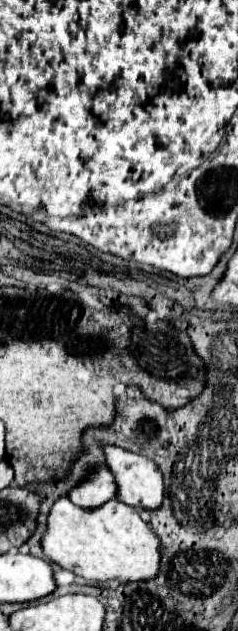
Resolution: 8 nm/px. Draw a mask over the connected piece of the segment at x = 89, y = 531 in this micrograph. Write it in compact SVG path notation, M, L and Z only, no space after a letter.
M60 497L50 515L48 515L48 529L42 537L42 549L46 557L50 557L60 567L88 579L88 581L110 581L116 579L120 583L136 583L136 581L148 581L158 577L160 573L160 537L156 531L142 521L142 517L130 509L128 505L122 505L122 501L114 499L102 505L100 509L74 509L68 497Z

